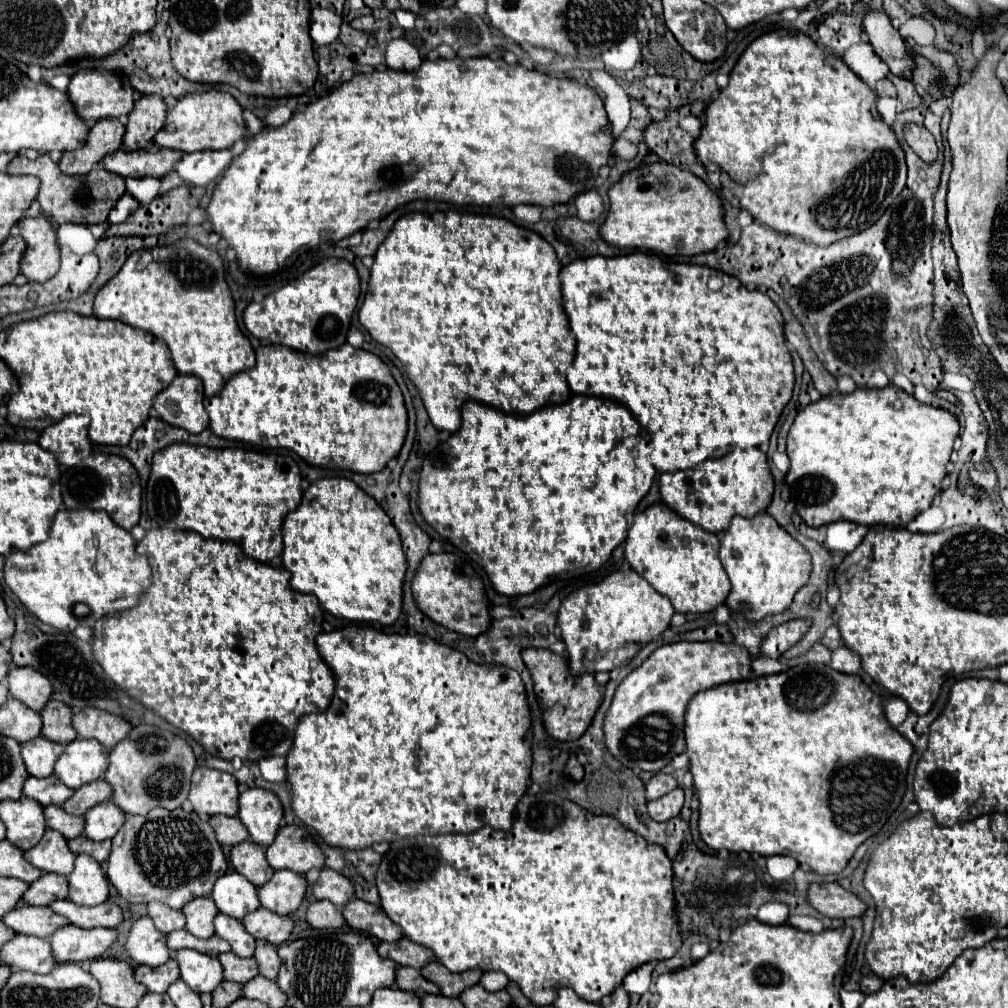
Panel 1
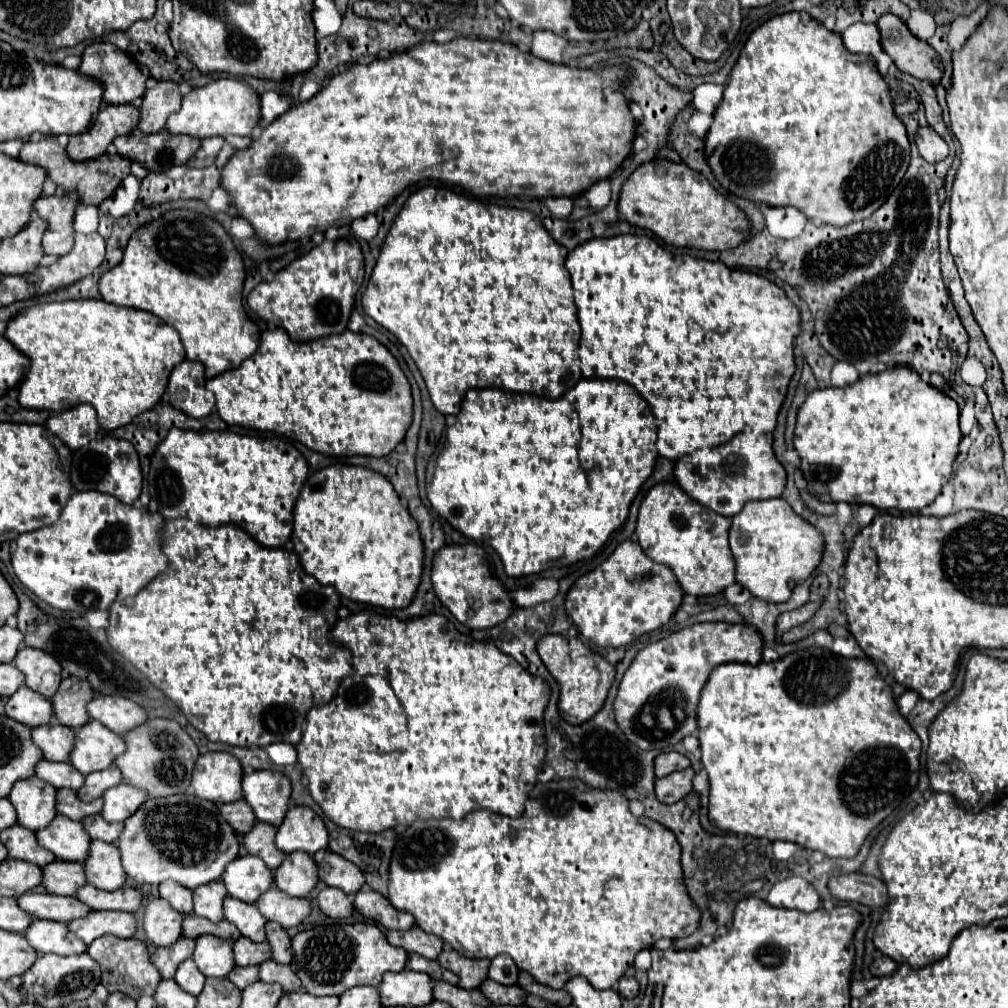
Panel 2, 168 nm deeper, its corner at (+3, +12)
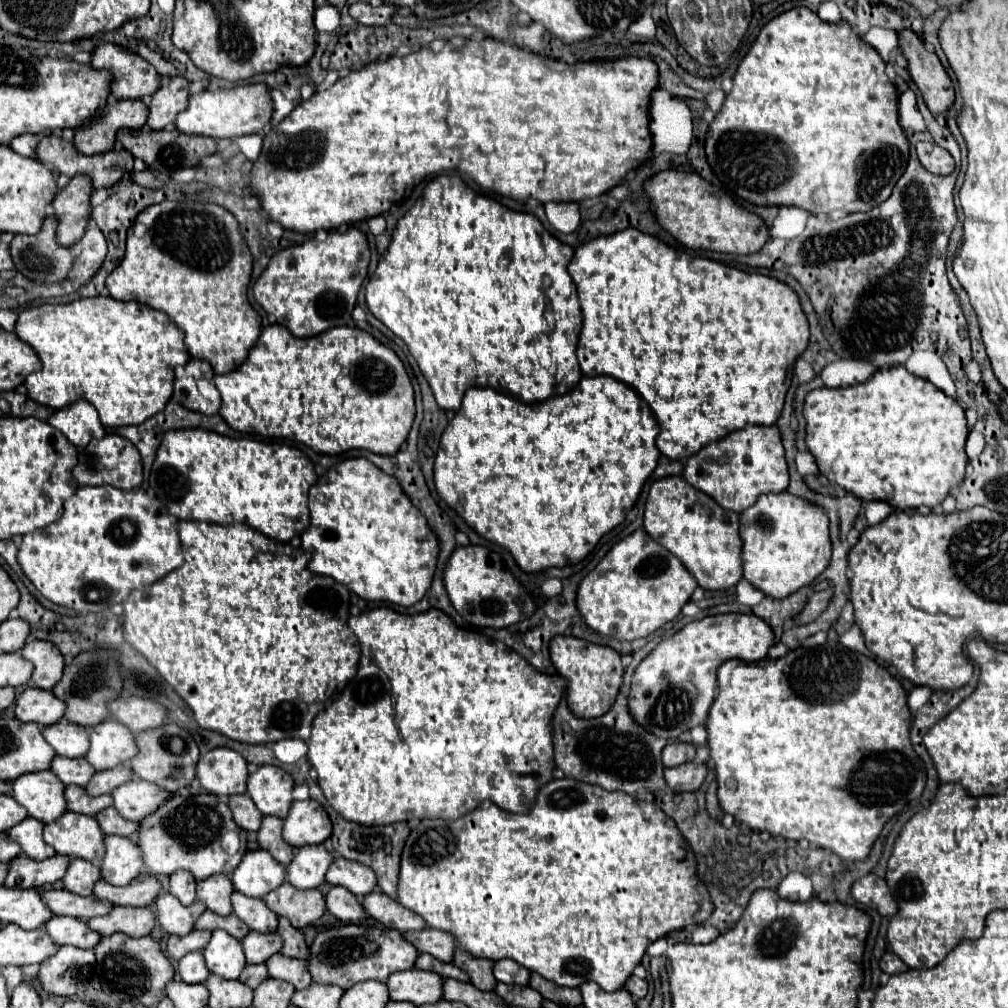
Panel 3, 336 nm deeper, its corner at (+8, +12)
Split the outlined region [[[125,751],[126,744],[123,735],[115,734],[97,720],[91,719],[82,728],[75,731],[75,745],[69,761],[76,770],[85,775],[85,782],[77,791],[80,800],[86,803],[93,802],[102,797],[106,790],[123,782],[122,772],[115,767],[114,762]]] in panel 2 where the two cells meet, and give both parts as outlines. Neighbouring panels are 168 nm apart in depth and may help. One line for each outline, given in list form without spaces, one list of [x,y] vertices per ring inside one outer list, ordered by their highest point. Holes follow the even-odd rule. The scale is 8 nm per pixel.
[[[91,719],[75,731],[75,745],[69,761],[81,774],[87,775],[114,765],[116,758],[125,751],[123,735]]]
[[[110,765],[104,770],[85,775],[82,788],[77,791],[78,798],[84,802],[93,802],[104,795],[109,788],[123,782],[122,772],[115,765]]]

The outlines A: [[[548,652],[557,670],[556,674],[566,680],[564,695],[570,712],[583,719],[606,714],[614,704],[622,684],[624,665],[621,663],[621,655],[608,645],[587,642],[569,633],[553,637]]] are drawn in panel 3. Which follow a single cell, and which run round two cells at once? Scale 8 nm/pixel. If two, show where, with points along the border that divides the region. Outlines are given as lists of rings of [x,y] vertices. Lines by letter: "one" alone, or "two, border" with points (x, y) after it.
A: one

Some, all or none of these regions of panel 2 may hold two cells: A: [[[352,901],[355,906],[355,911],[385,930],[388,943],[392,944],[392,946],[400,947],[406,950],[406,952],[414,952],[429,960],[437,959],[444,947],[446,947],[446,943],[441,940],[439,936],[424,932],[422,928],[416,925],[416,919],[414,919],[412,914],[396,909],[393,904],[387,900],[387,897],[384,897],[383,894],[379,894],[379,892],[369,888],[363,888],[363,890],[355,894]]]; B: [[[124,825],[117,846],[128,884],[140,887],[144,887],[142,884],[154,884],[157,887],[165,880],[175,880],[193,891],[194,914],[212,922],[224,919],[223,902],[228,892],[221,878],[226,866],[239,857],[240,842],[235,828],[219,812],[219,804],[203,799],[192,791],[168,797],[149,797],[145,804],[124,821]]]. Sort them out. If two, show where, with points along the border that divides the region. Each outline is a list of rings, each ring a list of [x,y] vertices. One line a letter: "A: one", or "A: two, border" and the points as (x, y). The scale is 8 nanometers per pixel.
A: two, border (415, 925), (405, 930), (385, 930)
B: two, border (220, 879), (214, 879), (208, 883), (198, 885), (193, 891)

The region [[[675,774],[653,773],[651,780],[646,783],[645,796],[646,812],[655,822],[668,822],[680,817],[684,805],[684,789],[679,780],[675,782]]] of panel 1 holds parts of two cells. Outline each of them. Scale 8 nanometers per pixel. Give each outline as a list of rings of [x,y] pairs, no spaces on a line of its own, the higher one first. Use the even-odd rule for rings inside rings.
[[[659,771],[653,773],[651,780],[646,783],[645,796],[647,803],[651,800],[657,800],[673,791],[674,788],[678,788],[680,785],[679,780],[675,782],[675,774],[664,774]]]
[[[679,785],[673,791],[665,794],[657,800],[647,803],[646,812],[655,822],[668,822],[668,820],[680,817],[680,810],[684,805],[684,789]]]

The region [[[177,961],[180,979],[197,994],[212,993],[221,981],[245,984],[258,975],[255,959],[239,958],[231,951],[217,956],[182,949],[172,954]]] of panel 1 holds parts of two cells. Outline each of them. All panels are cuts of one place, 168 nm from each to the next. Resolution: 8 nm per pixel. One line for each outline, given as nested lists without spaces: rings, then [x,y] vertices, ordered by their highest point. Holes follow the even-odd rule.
[[[182,949],[172,954],[172,959],[177,961],[180,979],[197,994],[212,993],[224,981],[221,963],[216,956]]]
[[[231,951],[220,953],[216,956],[221,963],[224,981],[245,984],[258,975],[258,965],[255,959],[239,958]]]

